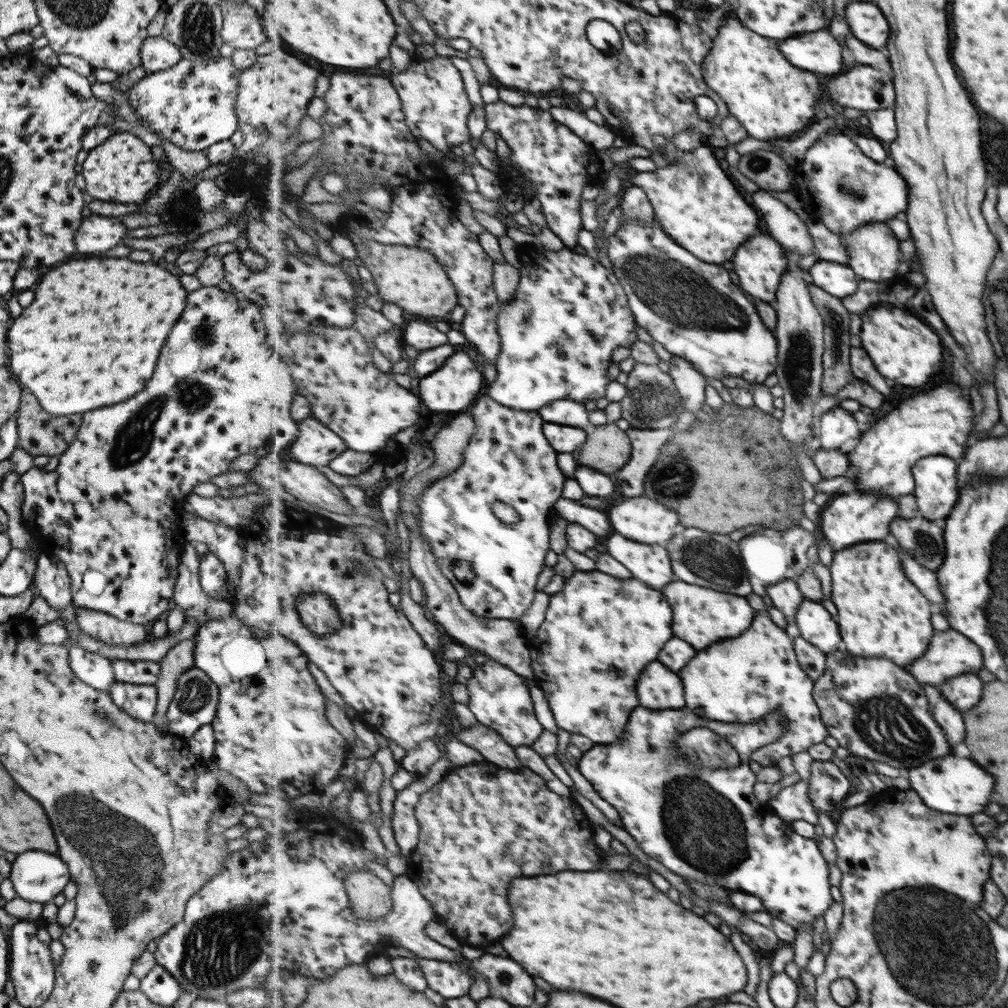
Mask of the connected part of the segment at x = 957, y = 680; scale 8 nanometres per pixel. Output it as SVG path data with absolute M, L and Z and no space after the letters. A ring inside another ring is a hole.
M962 674L951 678L947 684L941 684L939 690L943 692L943 696L947 696L947 700L951 700L951 704L955 704L955 708L967 710L979 702L981 688L983 684L977 676Z

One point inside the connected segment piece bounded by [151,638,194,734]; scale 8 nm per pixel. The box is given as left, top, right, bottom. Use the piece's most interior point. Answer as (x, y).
(179, 658)

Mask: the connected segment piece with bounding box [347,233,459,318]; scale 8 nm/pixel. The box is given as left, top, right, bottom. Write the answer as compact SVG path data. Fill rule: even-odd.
M347 234L357 250L358 258L372 275L383 302L399 304L399 308L411 315L443 318L459 302L458 290L448 272L431 251L405 245L388 245L376 240L359 239L357 234Z

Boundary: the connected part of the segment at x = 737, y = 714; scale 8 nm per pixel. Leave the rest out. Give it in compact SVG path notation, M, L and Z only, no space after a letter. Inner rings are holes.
M766 609L757 611L753 624L741 636L735 637L735 640L723 640L723 642L719 642L719 644L713 644L711 648L705 648L703 652L699 652L699 654L681 670L681 676L683 676L685 688L687 688L687 706L693 708L693 712L695 712L697 716L705 716L705 718L711 718L711 720L719 720L719 722L725 723L751 723L755 722L757 719L766 719L767 715L774 714L775 711L783 711L789 717L789 722L791 722L790 733L781 736L781 739L775 743L773 748L760 750L756 753L755 758L762 767L777 766L777 762L779 762L781 758L793 757L795 754L809 751L811 746L825 742L825 737L830 736L830 731L823 722L818 701L813 698L813 684L815 684L815 682L813 682L813 679L806 673L805 669L798 661L798 653L794 647L794 640L789 638L789 634L785 632L785 629L779 628L779 626L769 618L769 612L767 612Z

